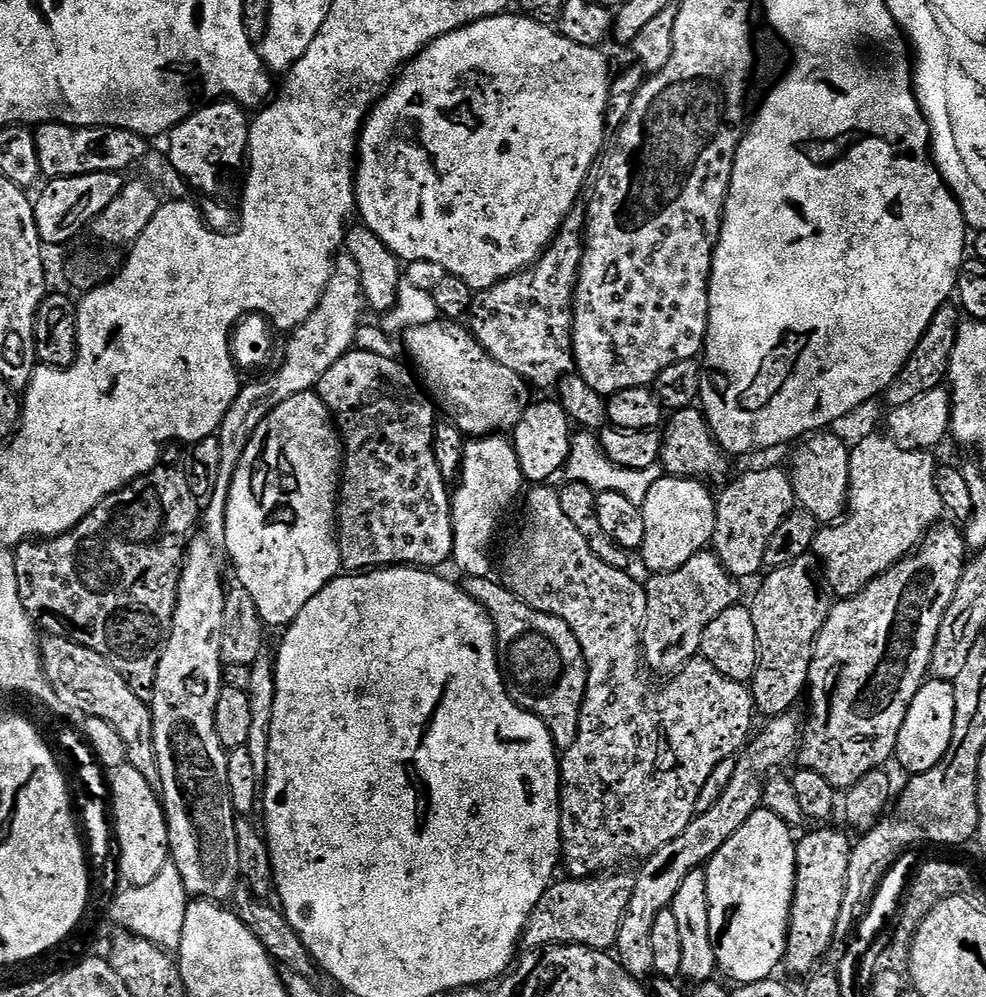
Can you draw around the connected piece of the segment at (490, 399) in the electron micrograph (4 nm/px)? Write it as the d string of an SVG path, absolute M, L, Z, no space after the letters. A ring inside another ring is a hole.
M460 322L411 326L402 337L402 348L420 371L420 380L432 400L449 416L451 427L465 437L483 438L515 428L521 411L530 403L530 388L514 370L506 370L479 344Z

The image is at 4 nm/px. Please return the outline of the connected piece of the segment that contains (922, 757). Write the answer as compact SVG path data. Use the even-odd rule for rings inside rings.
M929 678L914 694L914 702L910 702L910 710L906 710L906 722L902 722L902 730L898 730L895 763L900 763L908 774L917 776L926 770L934 770L938 762L950 750L950 738L954 738L954 706L956 705L956 689L947 680Z

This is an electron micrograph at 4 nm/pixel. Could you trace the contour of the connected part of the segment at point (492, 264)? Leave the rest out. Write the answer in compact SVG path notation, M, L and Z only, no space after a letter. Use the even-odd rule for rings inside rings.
M501 14L475 20L473 24L462 26L427 44L413 60L404 65L387 91L372 105L358 137L358 159L355 163L356 206L358 216L364 219L361 220L363 227L378 234L378 238L382 238L382 242L396 255L397 260L434 262L442 266L445 274L462 278L462 282L466 282L473 293L485 292L499 280L510 278L516 272L536 263L536 259L555 238L562 222L573 215L572 207L575 206L584 183L585 188L589 183L588 171L596 159L596 163L601 159L602 149L605 147L604 115L608 104L610 71L608 72L608 60L603 56L603 51L600 48L578 46L578 42L570 42L570 38L566 38L555 27L539 24L526 15L512 15Z

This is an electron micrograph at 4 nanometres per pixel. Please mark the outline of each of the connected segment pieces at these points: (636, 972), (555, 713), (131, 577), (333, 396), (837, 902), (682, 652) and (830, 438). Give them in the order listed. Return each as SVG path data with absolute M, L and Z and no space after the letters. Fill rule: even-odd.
M792 712L771 717L767 721L768 725L749 739L742 755L736 760L734 778L730 778L730 786L722 790L722 798L718 798L718 802L714 802L710 810L693 816L690 826L686 826L686 830L682 830L682 834L678 834L674 842L666 842L666 846L662 846L639 865L640 872L635 873L634 894L630 898L630 906L626 906L614 949L625 972L629 972L635 980L643 981L644 976L652 976L655 969L654 918L658 918L664 908L672 907L674 894L678 894L678 886L682 886L686 874L707 865L712 855L722 850L722 846L726 846L726 842L746 822L746 818L750 818L750 814L761 807L766 774L783 769L780 767L791 756L793 759L797 755L802 724L794 717Z
M470 576L463 581L462 587L465 594L484 607L484 611L492 619L496 635L496 659L500 662L500 670L504 674L509 693L521 708L537 716L546 726L546 730L550 730L550 738L554 742L557 753L562 754L570 750L578 734L578 718L586 694L588 677L582 646L578 646L578 638L574 638L574 630L570 630L570 626L566 626L562 618L534 610L529 604L519 600L510 589L500 583L499 579Z
M164 467L153 468L147 476L139 476L137 480L130 481L125 488L119 488L114 494L110 494L105 500L98 502L98 506L94 506L94 510L90 510L90 514L86 514L86 518L82 518L82 522L78 522L70 531L63 532L61 536L25 540L24 543L17 544L14 549L18 594L21 595L22 606L28 611L29 618L35 621L41 629L44 627L45 633L64 636L67 640L73 640L102 654L102 658L109 660L114 666L114 670L118 670L118 674L122 674L122 678L134 690L134 694L138 694L138 698L142 698L145 702L152 699L162 645L168 632L172 629L172 619L176 609L176 583L180 581L180 566L184 562L184 550L193 535L192 527L195 524L197 527L198 524L198 510L196 514L198 501L191 494L187 475L183 471L180 473L176 468Z
M364 349L349 350L322 378L316 383L314 391L322 398L328 411L334 417L338 435L342 441L342 479L338 493L338 543L340 545L340 567L352 574L360 574L365 570L379 570L393 566L411 566L425 570L439 569L439 564L448 564L452 558L454 534L452 533L452 502L449 485L442 478L442 470L438 470L436 455L432 449L433 437L414 417L408 413L408 408L396 397L396 388L388 381L388 366L390 360L378 354L368 353Z
M820 826L817 832L808 832L799 837L796 846L796 893L792 899L792 921L788 924L788 951L784 953L785 969L801 976L811 973L817 965L825 959L828 947L837 939L835 927L838 926L839 911L842 909L844 887L847 885L847 866L850 863L850 854L853 841L848 840L849 833L831 832L830 829Z
M711 550L694 554L673 572L658 572L646 580L646 614L640 630L642 660L656 672L675 674L689 660L697 659L702 634L722 610L741 603L737 577L731 576Z
M830 430L817 432L795 445L790 468L799 507L812 515L820 526L831 526L848 511L850 450ZM797 447L797 448L796 448Z

